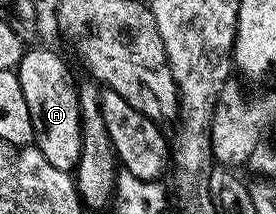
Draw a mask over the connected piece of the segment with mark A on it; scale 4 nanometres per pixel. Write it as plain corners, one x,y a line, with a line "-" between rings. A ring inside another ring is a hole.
38,47
35,51
27,50
18,62
16,74
20,81
20,89
24,89
24,99
28,101
28,113
32,117
34,143
44,153
44,158
56,169
73,172
78,166
78,158
82,152
82,118
80,117
80,101
78,100
79,84
74,83
74,75
70,67
54,51
45,51

